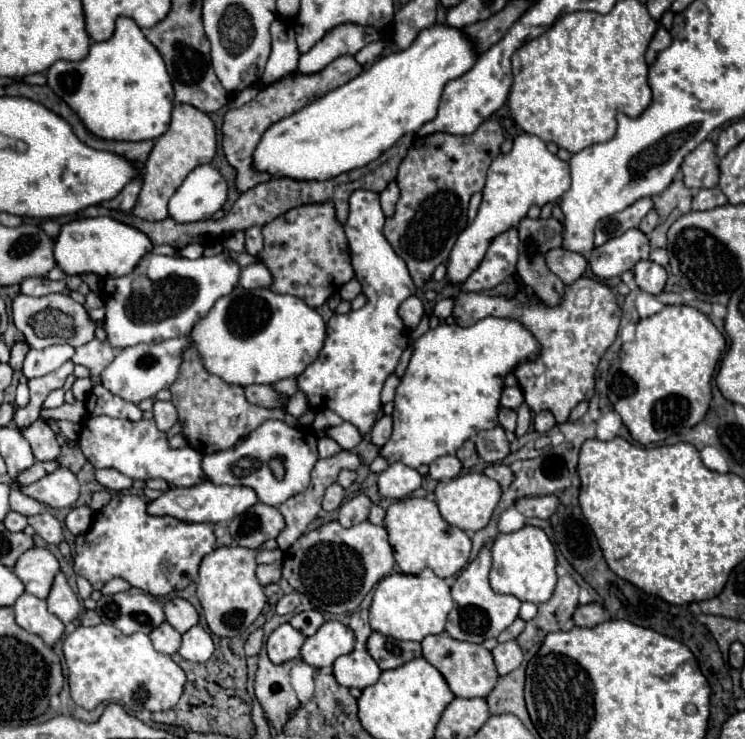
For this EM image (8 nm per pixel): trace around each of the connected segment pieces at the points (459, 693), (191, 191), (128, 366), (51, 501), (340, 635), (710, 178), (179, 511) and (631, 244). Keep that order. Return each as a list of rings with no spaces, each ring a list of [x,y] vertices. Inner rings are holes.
[[[446,633],[428,635],[426,639],[422,639],[422,657],[444,675],[450,691],[456,697],[466,697],[466,699],[486,697],[496,685],[498,673],[496,673],[496,667],[492,661],[492,653],[488,649],[484,649],[482,645],[452,639]]]
[[[212,163],[198,165],[168,203],[170,217],[178,223],[210,219],[226,203],[228,187],[220,169]]]
[[[176,337],[160,345],[132,345],[132,347],[120,349],[114,361],[102,371],[102,385],[114,395],[132,403],[140,403],[142,399],[156,397],[160,389],[168,389],[178,377],[182,353],[188,345],[190,345],[188,337]]]
[[[58,467],[56,471],[52,471],[50,475],[44,475],[40,481],[32,483],[30,487],[20,487],[20,491],[44,505],[62,509],[76,503],[80,485],[76,475],[70,469]]]
[[[326,621],[314,635],[306,637],[300,655],[312,667],[330,667],[338,657],[354,649],[354,633],[340,621]]]
[[[702,141],[694,151],[690,151],[682,161],[680,171],[684,177],[684,185],[690,189],[716,187],[720,173],[712,141]]]
[[[204,481],[194,487],[170,487],[162,497],[150,501],[148,513],[172,515],[188,523],[220,523],[220,521],[232,521],[234,517],[242,515],[242,511],[250,509],[254,503],[258,503],[258,495],[252,487],[242,487],[242,485],[230,487],[230,485],[214,485],[210,481]]]
[[[628,229],[624,235],[596,247],[588,263],[596,277],[610,279],[632,269],[638,261],[648,259],[648,253],[648,237],[640,229]]]

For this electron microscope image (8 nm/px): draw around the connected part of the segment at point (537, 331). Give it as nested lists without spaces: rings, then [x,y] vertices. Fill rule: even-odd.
[[[514,275],[512,281],[518,285],[512,297],[492,297],[488,293],[460,293],[458,297],[454,297],[452,317],[460,327],[470,327],[484,317],[516,319],[518,323],[522,323],[538,339],[542,349],[534,361],[520,363],[512,373],[518,379],[518,385],[524,391],[524,399],[534,413],[550,411],[558,423],[564,423],[570,411],[580,401],[590,401],[594,397],[594,373],[602,355],[618,335],[622,309],[618,307],[612,289],[590,277],[580,277],[574,283],[566,285],[562,303],[554,307],[544,305],[538,297],[534,297],[534,293],[528,293],[518,275]],[[586,287],[590,299],[588,305],[580,305],[576,297],[578,291]]]

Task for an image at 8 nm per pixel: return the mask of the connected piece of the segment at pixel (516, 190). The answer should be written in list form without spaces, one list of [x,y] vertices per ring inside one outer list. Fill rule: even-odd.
[[[520,133],[516,139],[514,139],[514,147],[510,153],[500,153],[490,169],[488,169],[488,177],[486,177],[486,185],[484,185],[484,191],[482,191],[482,203],[478,207],[478,215],[476,219],[458,235],[458,241],[450,253],[450,259],[448,259],[448,277],[452,283],[462,283],[478,265],[480,261],[484,259],[484,253],[486,249],[490,247],[490,243],[500,235],[500,233],[506,233],[510,227],[518,227],[518,223],[526,217],[530,205],[538,205],[538,207],[544,207],[546,203],[558,203],[560,197],[570,189],[570,167],[566,161],[562,161],[558,155],[550,153],[546,143],[542,139],[538,139],[536,135],[530,135],[530,133]]]

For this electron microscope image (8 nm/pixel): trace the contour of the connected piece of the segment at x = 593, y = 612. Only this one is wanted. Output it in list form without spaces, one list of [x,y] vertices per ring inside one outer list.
[[[588,603],[588,605],[578,605],[574,611],[574,623],[578,627],[594,627],[602,621],[606,621],[606,611],[600,603]]]

